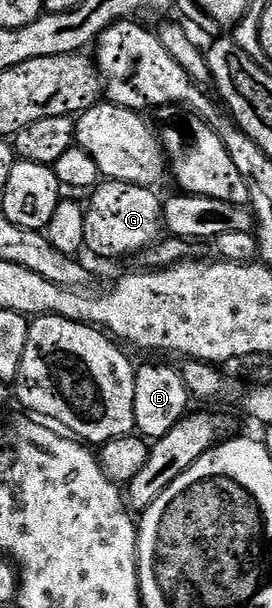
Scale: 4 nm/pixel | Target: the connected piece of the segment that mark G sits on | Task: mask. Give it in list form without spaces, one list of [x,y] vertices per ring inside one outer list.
[[[102,180],[97,188],[92,190],[93,197],[87,201],[85,209],[85,249],[97,257],[129,257],[132,253],[144,254],[150,245],[156,245],[163,233],[161,220],[162,198],[156,197],[152,188],[144,185],[132,185],[122,181]]]

